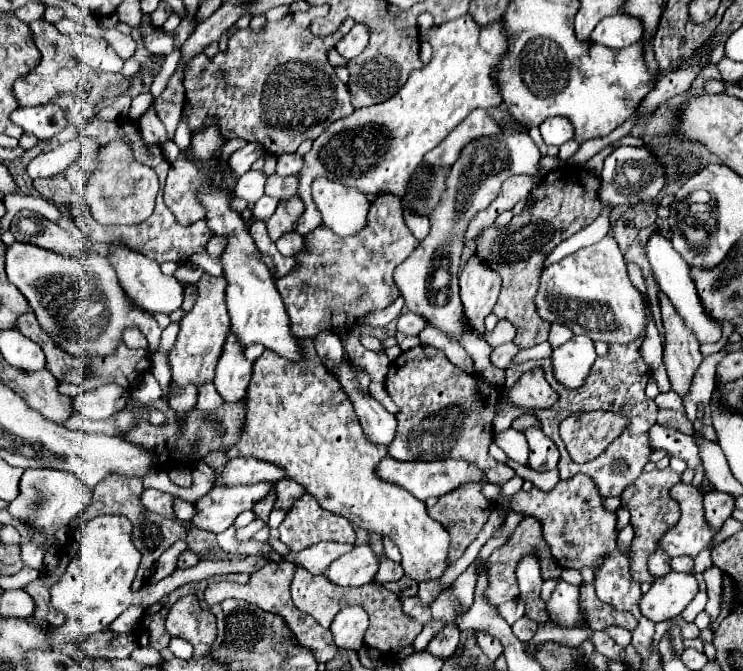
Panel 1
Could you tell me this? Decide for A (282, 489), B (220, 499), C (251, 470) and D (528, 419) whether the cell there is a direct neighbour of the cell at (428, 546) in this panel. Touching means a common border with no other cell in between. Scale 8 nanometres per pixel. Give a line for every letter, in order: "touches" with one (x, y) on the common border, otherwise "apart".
A: touches (298, 483)
B: apart
C: touches (264, 461)
D: apart

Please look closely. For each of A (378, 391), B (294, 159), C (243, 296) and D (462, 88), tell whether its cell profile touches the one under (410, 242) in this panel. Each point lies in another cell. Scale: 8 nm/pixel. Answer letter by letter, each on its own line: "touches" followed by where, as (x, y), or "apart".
A: apart
B: apart
C: touches (285, 310)
D: touches (387, 193)

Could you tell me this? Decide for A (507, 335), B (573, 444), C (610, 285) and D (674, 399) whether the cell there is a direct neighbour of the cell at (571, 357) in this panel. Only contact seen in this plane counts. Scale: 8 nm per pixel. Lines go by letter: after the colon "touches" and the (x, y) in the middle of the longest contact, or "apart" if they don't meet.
A: apart
B: apart
C: touches (585, 335)
D: apart

